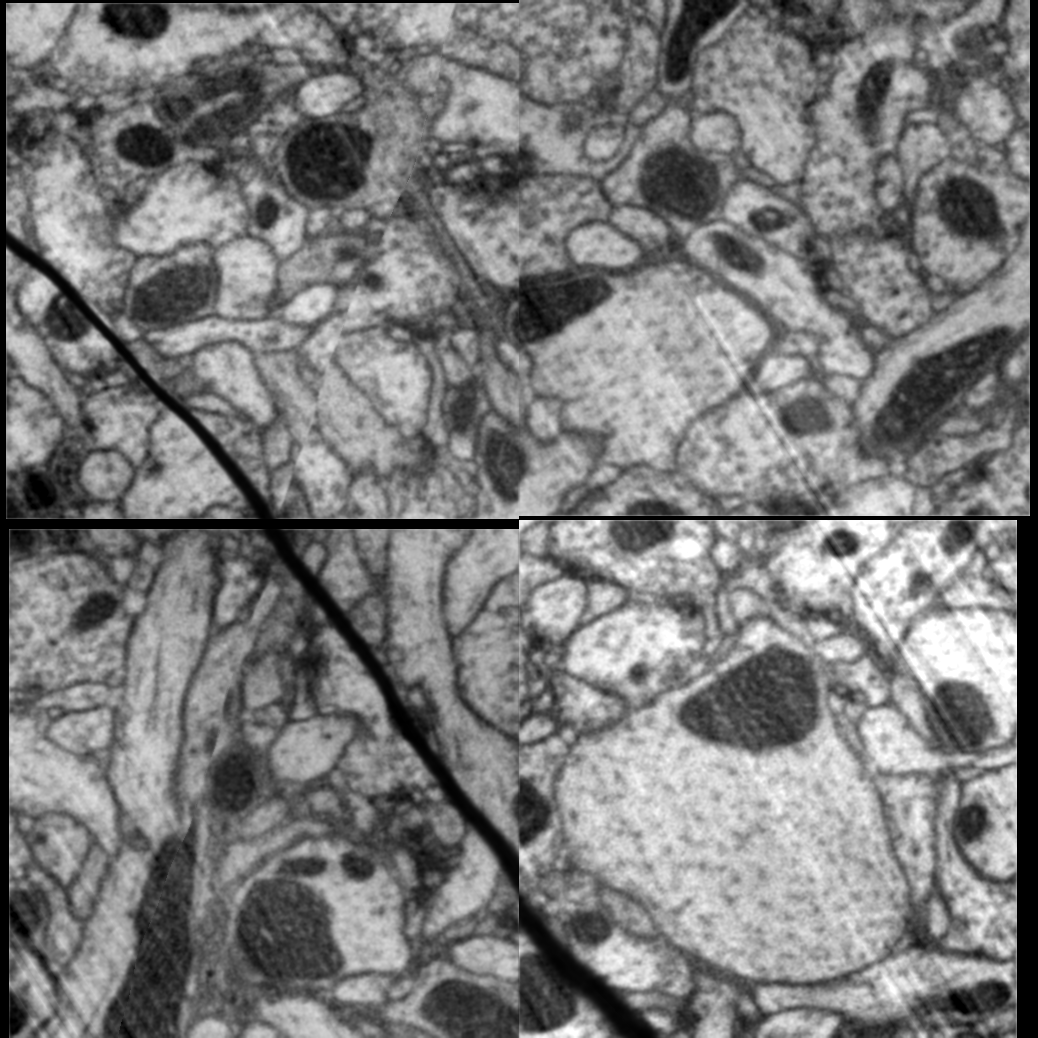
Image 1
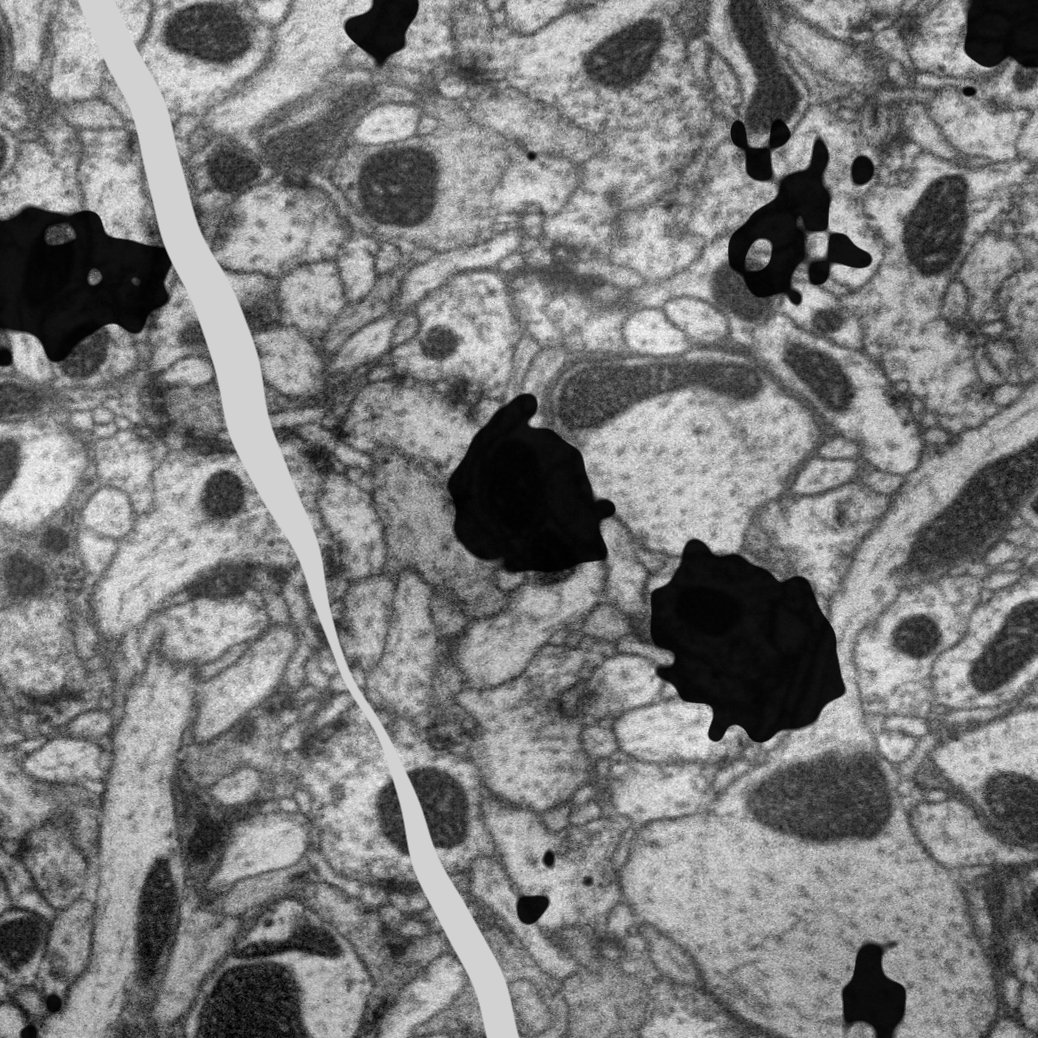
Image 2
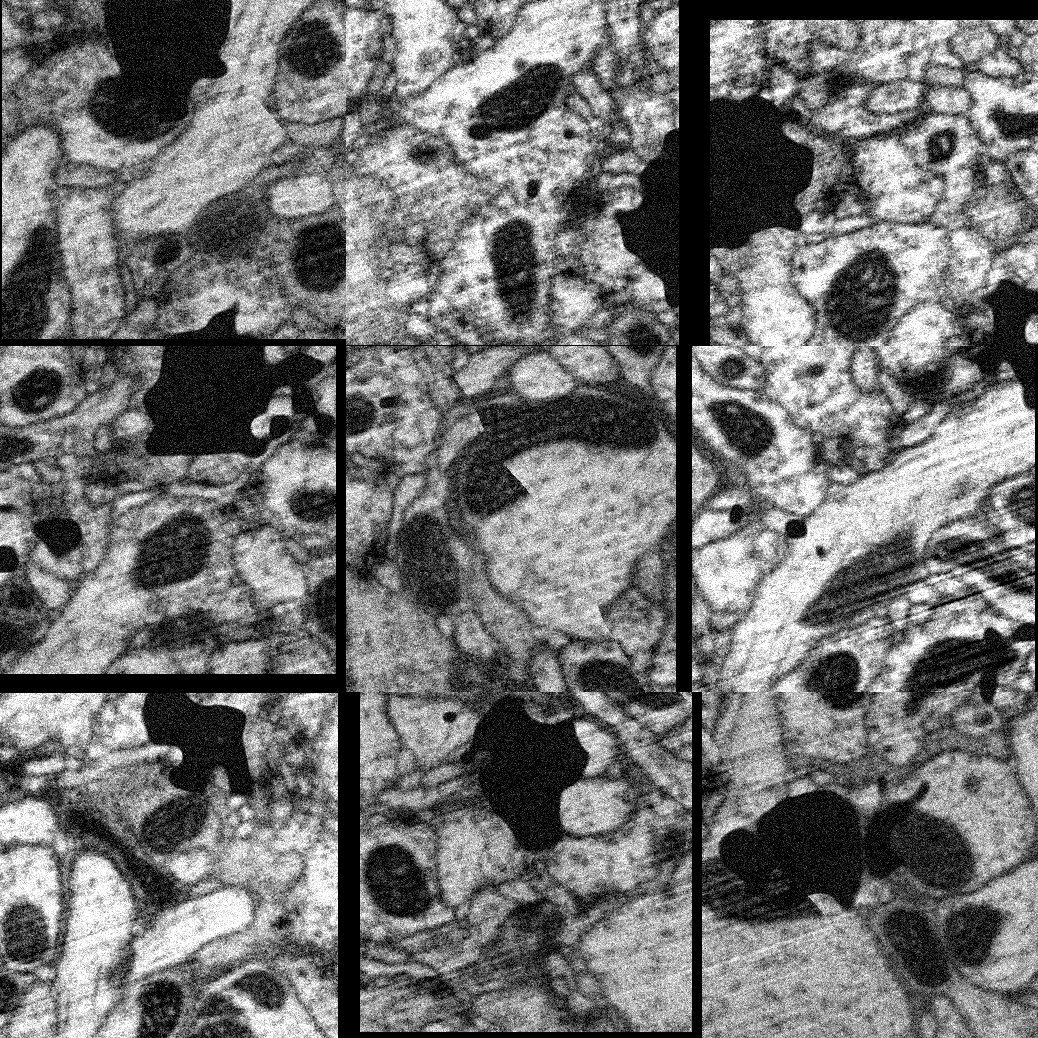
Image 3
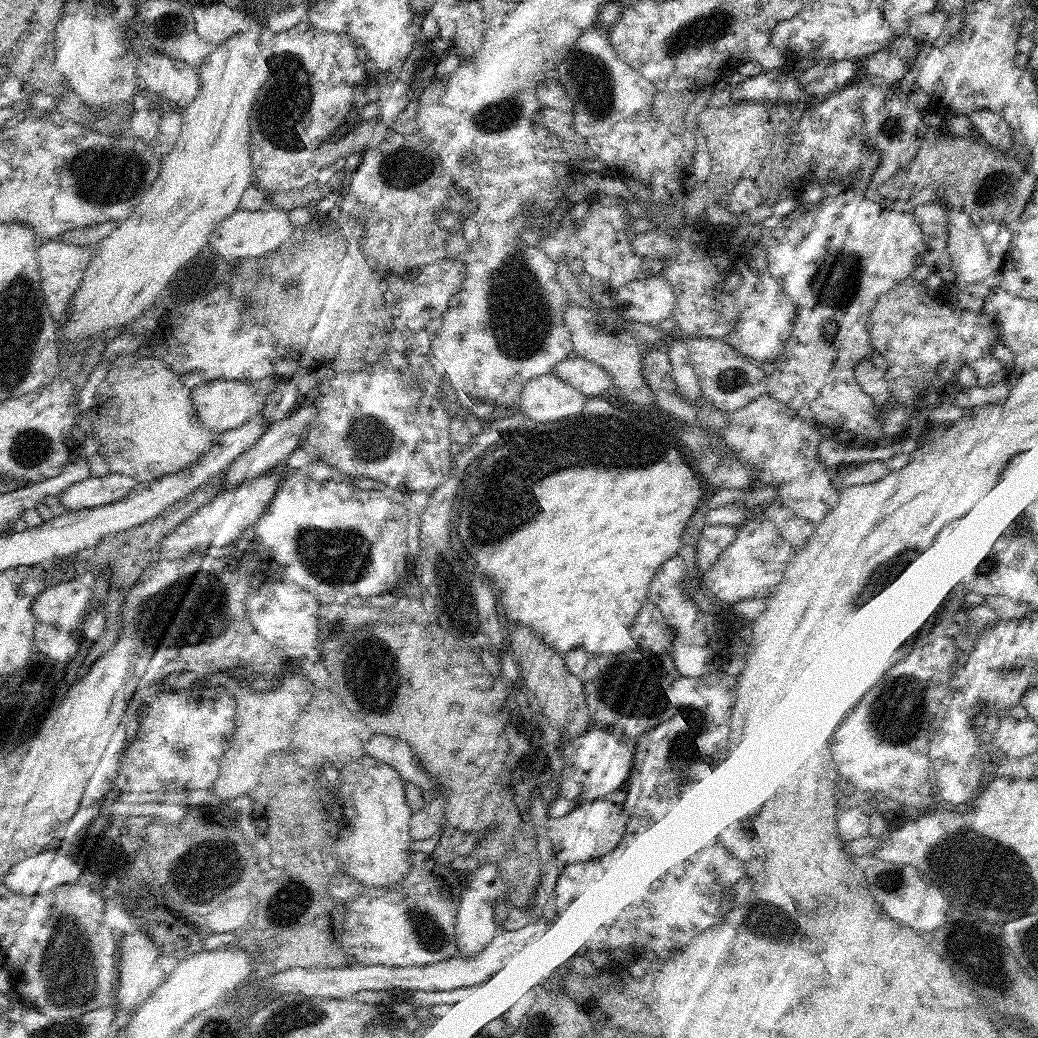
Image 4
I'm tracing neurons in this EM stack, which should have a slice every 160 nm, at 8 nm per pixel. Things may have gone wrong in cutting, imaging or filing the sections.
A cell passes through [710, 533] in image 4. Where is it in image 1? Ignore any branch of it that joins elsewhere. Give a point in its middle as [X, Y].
[776, 370]

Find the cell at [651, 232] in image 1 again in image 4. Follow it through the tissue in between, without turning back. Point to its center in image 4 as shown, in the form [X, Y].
[590, 379]

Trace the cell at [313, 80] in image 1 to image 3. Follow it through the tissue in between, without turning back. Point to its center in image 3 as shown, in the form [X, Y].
[310, 196]

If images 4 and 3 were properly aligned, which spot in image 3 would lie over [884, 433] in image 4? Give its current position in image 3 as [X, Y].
[869, 439]

